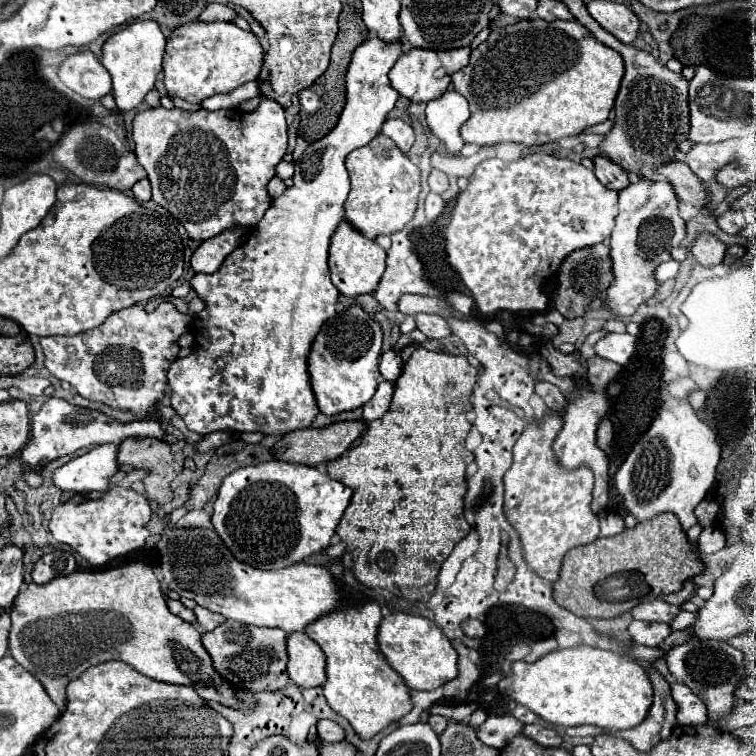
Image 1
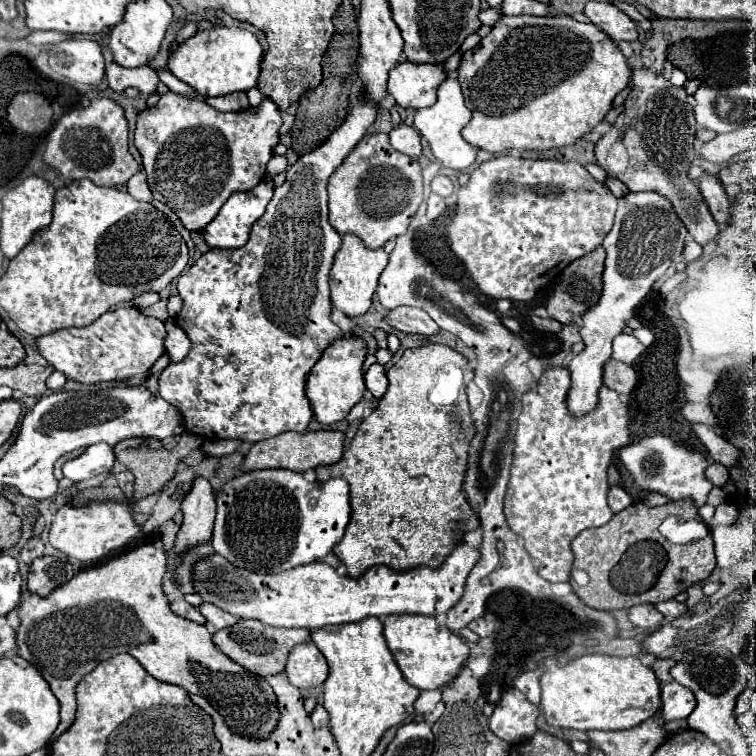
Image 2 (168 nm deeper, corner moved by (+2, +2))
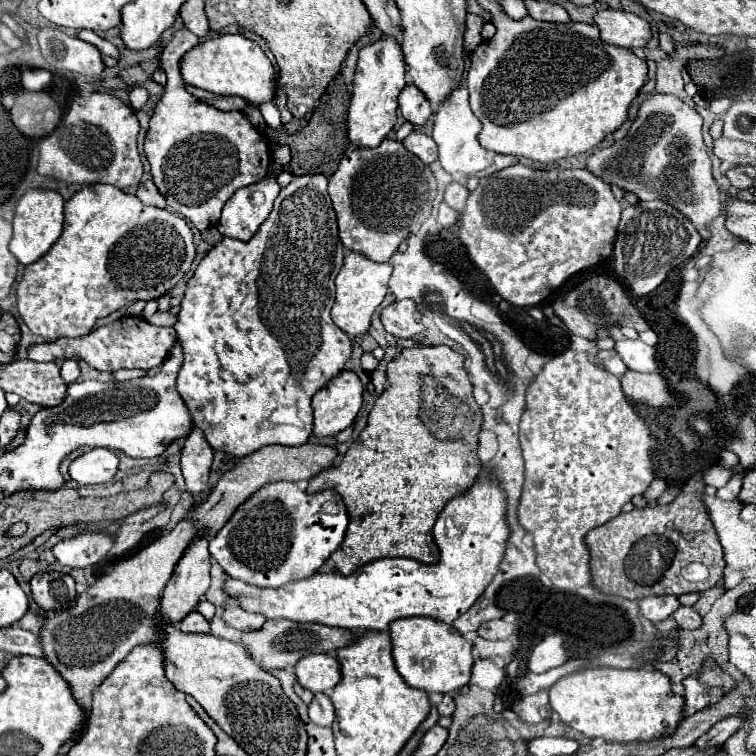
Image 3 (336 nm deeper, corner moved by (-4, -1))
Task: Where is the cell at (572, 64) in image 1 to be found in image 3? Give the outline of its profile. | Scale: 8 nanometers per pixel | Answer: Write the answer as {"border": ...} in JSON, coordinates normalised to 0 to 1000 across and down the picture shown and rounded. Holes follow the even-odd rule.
{"border":[[[647,3],[644,13],[649,16],[649,29],[657,34],[657,42],[649,53],[639,53],[626,69],[623,69],[623,90],[618,95],[618,116],[620,116],[620,135],[623,135],[623,146],[626,151],[636,159],[639,169],[634,175],[634,190],[642,198],[657,201],[657,204],[679,204],[679,206],[694,206],[710,214],[734,214],[742,212],[747,206],[761,206],[769,201],[779,201],[782,196],[787,196],[803,177],[813,175],[827,159],[829,159],[829,146],[835,132],[843,127],[843,122],[848,119],[848,114],[853,111],[853,101],[856,101],[856,85],[853,79],[843,77],[835,66],[821,63],[821,61],[811,61],[798,56],[792,37],[774,32],[774,29],[750,29],[750,32],[737,32],[737,29],[713,29],[705,26],[702,21],[694,21],[689,26],[676,26],[673,21],[668,21],[663,16],[663,8],[657,3]]]}

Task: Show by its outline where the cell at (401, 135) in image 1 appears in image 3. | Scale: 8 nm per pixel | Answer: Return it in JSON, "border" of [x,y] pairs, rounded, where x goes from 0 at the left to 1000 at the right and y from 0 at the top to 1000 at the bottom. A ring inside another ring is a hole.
{"border":[[[546,172],[530,190],[538,196],[538,201],[554,206],[562,217],[570,217],[578,209],[578,196],[575,196],[573,183],[560,177],[560,175]]]}

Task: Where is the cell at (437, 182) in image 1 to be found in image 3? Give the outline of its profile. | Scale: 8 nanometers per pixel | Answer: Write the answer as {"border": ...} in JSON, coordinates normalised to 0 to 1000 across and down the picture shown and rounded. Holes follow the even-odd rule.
{"border":[[[597,241],[597,243],[589,249],[589,267],[591,267],[599,278],[604,278],[607,283],[610,283],[612,272],[615,272],[618,259],[620,259],[620,251],[618,251],[612,243],[607,243],[607,241]]]}

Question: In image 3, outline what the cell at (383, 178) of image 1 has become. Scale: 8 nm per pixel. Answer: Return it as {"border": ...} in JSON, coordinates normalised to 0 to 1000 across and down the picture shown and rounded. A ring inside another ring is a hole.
{"border":[[[504,185],[496,196],[472,196],[451,212],[446,228],[435,235],[435,259],[448,296],[448,315],[456,328],[483,336],[496,347],[512,347],[528,328],[530,317],[546,312],[567,288],[578,257],[573,228],[549,204],[541,204],[525,185]]]}

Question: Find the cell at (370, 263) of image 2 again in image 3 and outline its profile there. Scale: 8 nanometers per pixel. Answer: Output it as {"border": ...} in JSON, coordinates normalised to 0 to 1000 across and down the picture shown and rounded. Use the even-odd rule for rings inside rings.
{"border":[[[459,333],[451,360],[443,368],[443,402],[438,410],[440,426],[462,444],[475,444],[488,437],[491,418],[499,410],[499,405],[507,399],[512,389],[512,370],[520,360],[520,352],[515,347],[501,349],[488,344],[485,339],[475,339],[475,333]]]}

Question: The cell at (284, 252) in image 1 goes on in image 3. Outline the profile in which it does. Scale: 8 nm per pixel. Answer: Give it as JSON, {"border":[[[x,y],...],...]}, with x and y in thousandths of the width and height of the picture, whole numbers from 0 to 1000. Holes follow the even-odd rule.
{"border":[[[430,230],[390,233],[382,246],[372,249],[372,254],[364,265],[361,280],[356,283],[351,296],[345,296],[343,307],[329,320],[319,320],[316,328],[308,328],[308,317],[295,315],[287,325],[282,325],[269,339],[269,344],[263,347],[261,357],[253,365],[253,413],[239,407],[239,413],[234,415],[234,429],[231,429],[231,439],[239,450],[242,468],[245,468],[242,487],[234,497],[234,519],[242,526],[242,532],[247,534],[258,563],[269,571],[271,582],[276,585],[276,590],[282,595],[292,595],[292,598],[300,598],[300,601],[319,606],[319,603],[327,603],[327,601],[332,601],[353,587],[393,590],[393,587],[403,587],[409,582],[409,577],[414,574],[414,540],[411,540],[414,521],[422,513],[427,513],[427,508],[433,503],[446,497],[456,487],[459,476],[464,474],[462,444],[448,431],[443,431],[438,418],[435,418],[438,405],[443,399],[440,368],[448,362],[448,357],[454,352],[454,341],[456,341],[456,328],[446,312],[446,288],[443,288],[443,278],[438,272],[438,259],[433,254],[433,233]]]}

